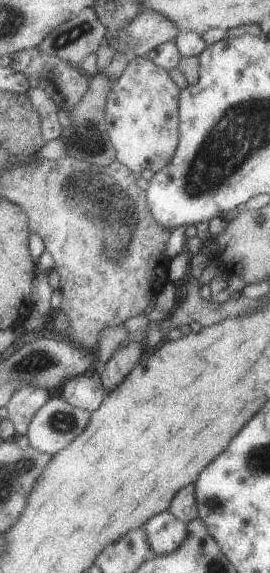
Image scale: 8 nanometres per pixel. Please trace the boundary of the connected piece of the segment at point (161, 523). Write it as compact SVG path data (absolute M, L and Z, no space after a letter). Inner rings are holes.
M169 510L147 520L144 532L155 555L174 552L186 540L188 525L178 520Z

